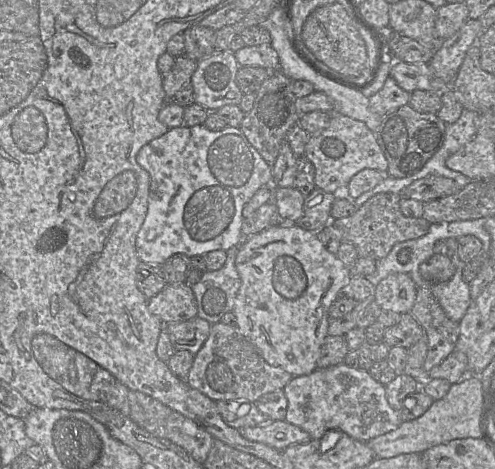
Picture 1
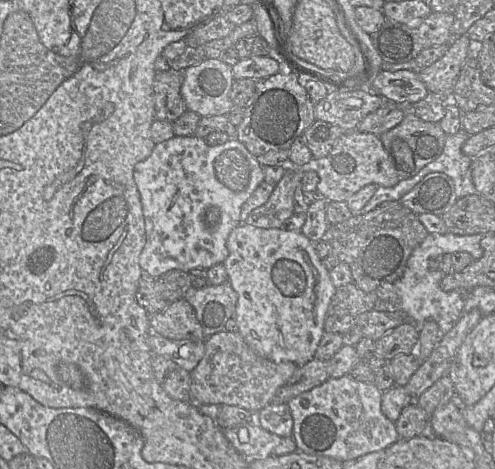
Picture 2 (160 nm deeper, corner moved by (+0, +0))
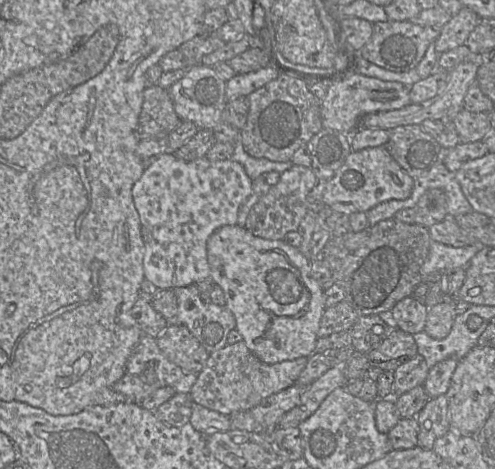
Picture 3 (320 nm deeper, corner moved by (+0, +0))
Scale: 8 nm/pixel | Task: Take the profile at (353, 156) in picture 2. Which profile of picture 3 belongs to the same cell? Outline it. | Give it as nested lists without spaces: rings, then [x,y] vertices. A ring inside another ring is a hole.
[[[385,146],[352,151],[338,172],[326,182],[323,201],[326,208],[351,215],[367,212],[389,200],[405,200],[411,196],[414,179],[392,158]]]

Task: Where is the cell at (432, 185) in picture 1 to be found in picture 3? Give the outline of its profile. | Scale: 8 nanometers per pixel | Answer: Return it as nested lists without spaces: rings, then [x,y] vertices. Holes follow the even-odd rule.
[[[438,188],[429,189],[414,207],[398,211],[394,217],[401,222],[428,229],[448,217],[446,194]]]

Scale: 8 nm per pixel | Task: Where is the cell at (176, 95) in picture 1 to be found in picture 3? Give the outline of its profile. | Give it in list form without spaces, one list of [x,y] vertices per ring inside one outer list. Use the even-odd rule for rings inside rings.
[[[158,84],[145,88],[142,110],[138,120],[138,137],[166,139],[182,120],[176,114],[169,90]]]

